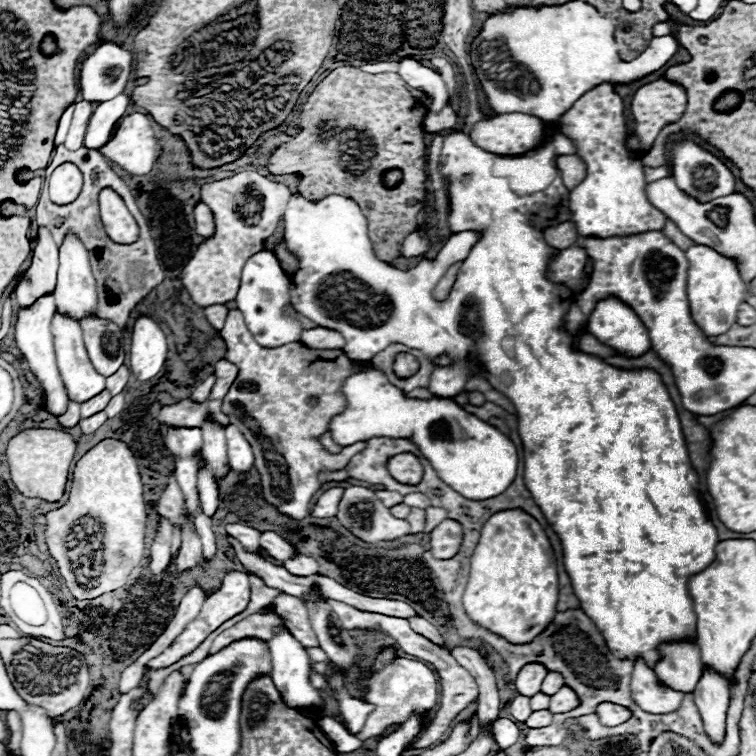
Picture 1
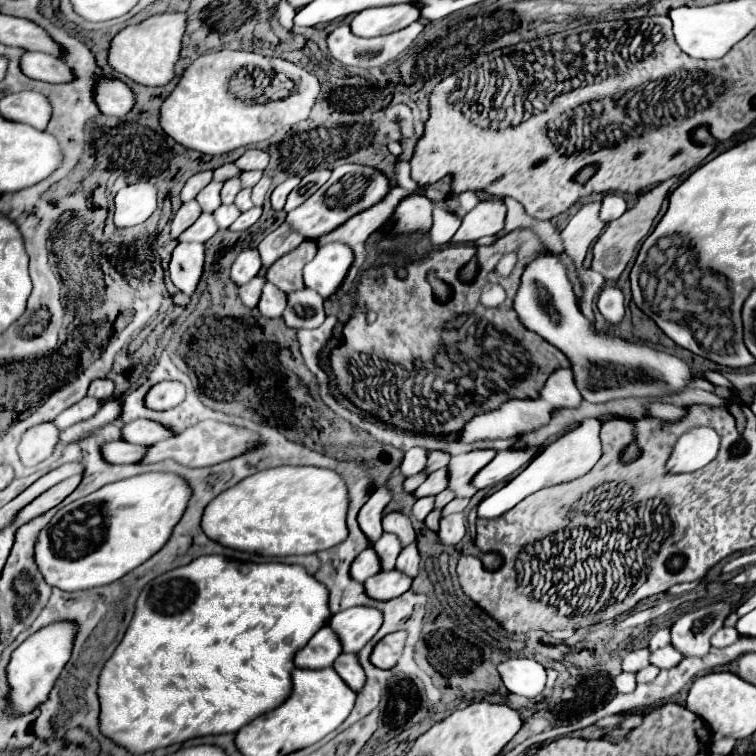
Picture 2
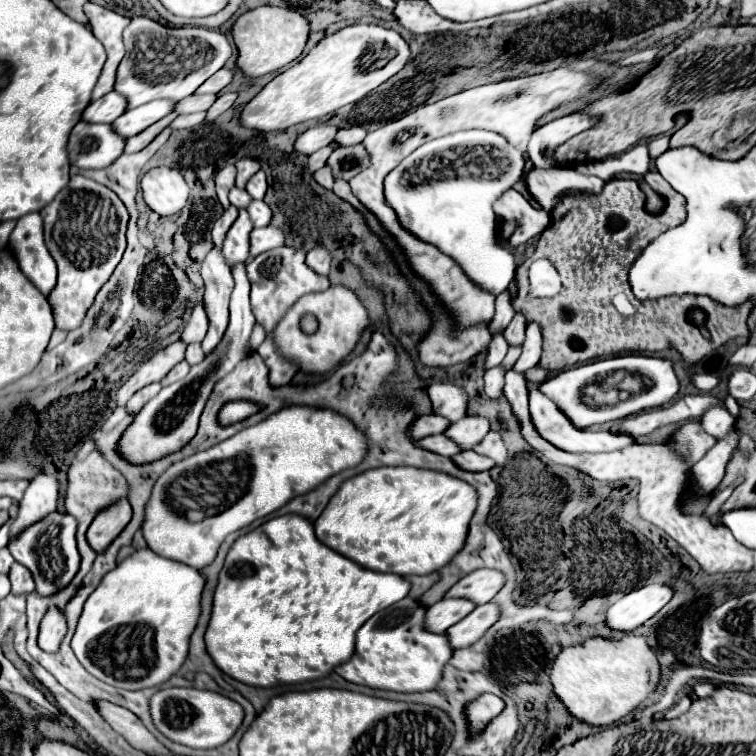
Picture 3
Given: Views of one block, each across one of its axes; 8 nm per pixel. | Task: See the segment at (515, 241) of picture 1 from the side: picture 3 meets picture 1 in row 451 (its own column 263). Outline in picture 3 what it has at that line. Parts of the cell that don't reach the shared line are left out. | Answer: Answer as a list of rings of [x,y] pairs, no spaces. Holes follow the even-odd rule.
[[[286,514],[286,516],[278,516],[272,518],[268,522],[264,522],[260,528],[240,536],[230,552],[226,554],[224,566],[220,570],[218,576],[218,586],[214,592],[214,606],[212,606],[212,616],[210,616],[210,624],[206,628],[204,640],[206,640],[206,650],[212,656],[214,664],[226,672],[228,676],[232,676],[234,680],[240,680],[244,684],[250,686],[262,686],[262,688],[270,688],[270,686],[278,686],[278,684],[298,684],[298,682],[306,682],[306,680],[318,680],[328,676],[338,664],[344,664],[346,660],[350,660],[350,656],[354,654],[354,634],[356,630],[376,612],[396,604],[398,600],[402,600],[410,590],[410,584],[406,578],[396,576],[396,574],[382,574],[382,572],[374,572],[374,570],[366,570],[362,566],[358,566],[356,562],[344,558],[342,554],[330,550],[328,546],[324,546],[322,542],[316,540],[314,534],[314,524],[310,520],[306,520],[304,516],[298,514]]]

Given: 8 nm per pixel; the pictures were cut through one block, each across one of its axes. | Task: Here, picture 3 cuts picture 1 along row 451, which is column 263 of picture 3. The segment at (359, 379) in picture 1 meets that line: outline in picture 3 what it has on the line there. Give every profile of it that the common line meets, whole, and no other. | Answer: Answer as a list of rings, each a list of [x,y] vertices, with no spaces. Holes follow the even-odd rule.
[[[280,408],[266,420],[244,428],[244,432],[172,464],[152,490],[152,498],[146,506],[146,520],[142,524],[144,538],[156,554],[202,570],[214,562],[216,552],[228,534],[252,524],[256,518],[268,516],[294,496],[310,492],[330,476],[358,466],[362,456],[366,456],[366,436],[362,436],[346,416],[338,416],[330,408]]]

